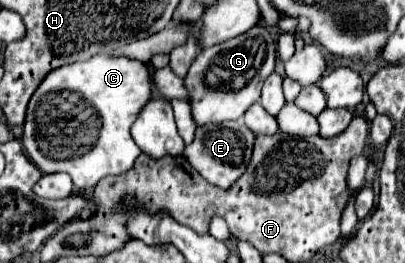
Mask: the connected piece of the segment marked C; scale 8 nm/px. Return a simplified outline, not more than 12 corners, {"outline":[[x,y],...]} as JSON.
{"outline":[[93,55],[31,97],[21,143],[75,187],[133,167],[149,65]]}

